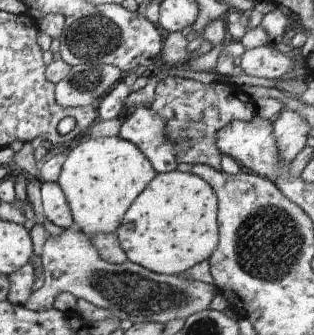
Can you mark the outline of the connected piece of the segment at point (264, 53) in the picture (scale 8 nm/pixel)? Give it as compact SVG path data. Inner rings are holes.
M274 43L246 50L241 55L243 73L264 79L282 78L298 64L278 50Z

